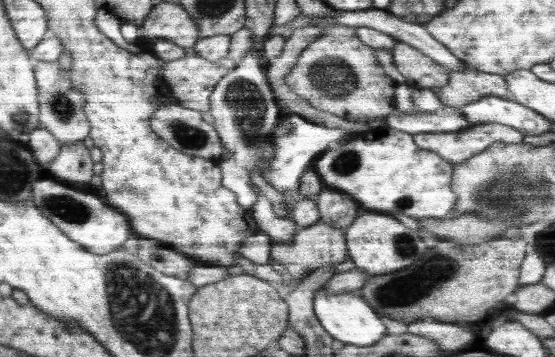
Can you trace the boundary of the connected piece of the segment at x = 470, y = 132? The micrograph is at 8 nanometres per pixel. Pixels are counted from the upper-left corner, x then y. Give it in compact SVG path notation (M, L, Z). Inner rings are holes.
M499 123L471 125L443 133L415 133L412 136L419 148L431 150L453 165L472 158L490 145L499 142L518 144L525 137L522 131Z

